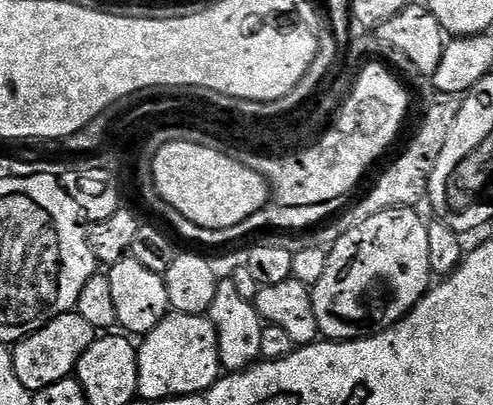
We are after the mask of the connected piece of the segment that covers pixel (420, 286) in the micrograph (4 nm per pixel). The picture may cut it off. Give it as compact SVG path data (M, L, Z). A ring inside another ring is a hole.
M393 207L384 213L376 213L376 217L368 217L368 221L356 225L356 229L348 229L348 233L329 248L328 269L324 269L324 277L320 277L310 293L316 309L318 333L323 340L364 339L371 332L395 327L430 290L432 272L428 265L428 223L418 213L413 207Z

